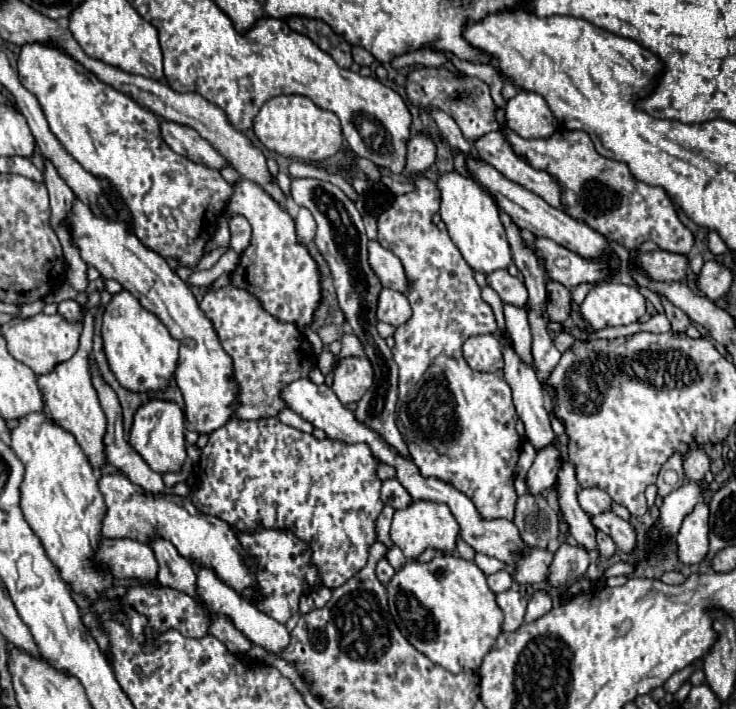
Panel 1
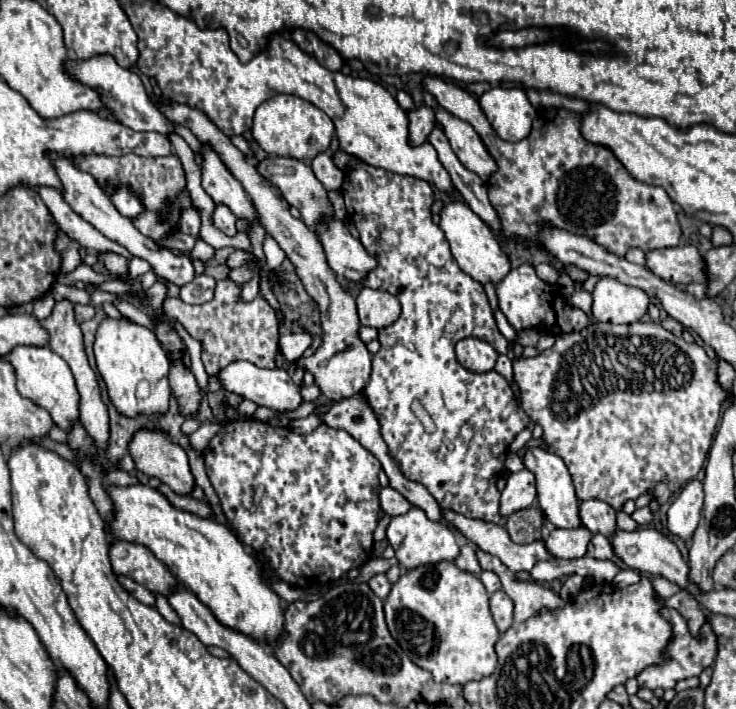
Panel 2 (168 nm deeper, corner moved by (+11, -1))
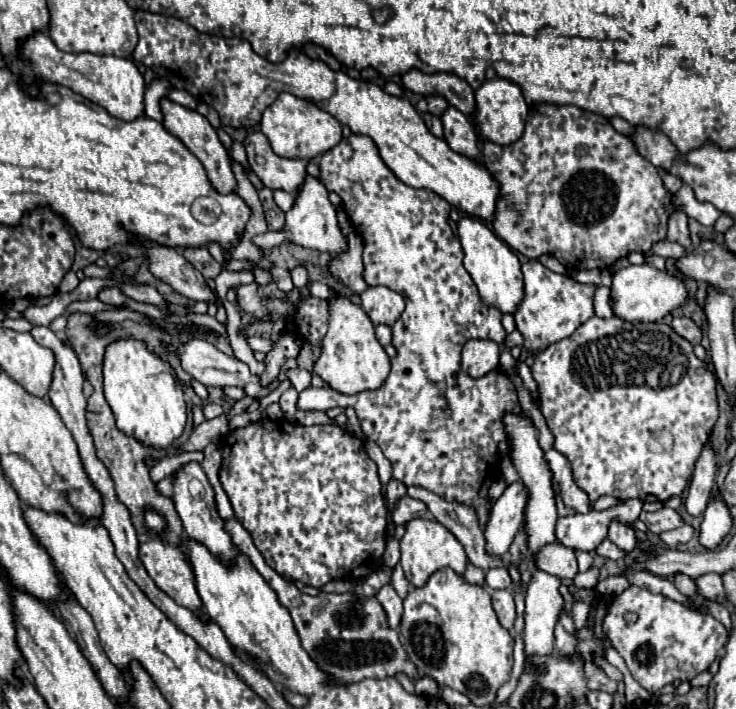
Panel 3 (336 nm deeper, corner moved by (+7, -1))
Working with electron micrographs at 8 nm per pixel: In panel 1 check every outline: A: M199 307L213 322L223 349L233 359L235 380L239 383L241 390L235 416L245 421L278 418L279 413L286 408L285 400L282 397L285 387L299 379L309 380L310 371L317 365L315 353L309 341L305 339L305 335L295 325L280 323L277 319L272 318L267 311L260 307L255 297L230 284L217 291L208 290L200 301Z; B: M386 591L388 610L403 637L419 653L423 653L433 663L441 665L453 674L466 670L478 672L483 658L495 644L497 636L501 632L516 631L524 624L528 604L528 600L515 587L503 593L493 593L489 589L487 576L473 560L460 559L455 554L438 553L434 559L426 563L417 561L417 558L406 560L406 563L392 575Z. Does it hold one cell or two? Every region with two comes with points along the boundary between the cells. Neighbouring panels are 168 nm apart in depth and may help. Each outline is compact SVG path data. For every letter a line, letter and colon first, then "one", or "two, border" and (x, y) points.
A: one
B: two, border (496, 594), (495, 602), (503, 616), (502, 631)

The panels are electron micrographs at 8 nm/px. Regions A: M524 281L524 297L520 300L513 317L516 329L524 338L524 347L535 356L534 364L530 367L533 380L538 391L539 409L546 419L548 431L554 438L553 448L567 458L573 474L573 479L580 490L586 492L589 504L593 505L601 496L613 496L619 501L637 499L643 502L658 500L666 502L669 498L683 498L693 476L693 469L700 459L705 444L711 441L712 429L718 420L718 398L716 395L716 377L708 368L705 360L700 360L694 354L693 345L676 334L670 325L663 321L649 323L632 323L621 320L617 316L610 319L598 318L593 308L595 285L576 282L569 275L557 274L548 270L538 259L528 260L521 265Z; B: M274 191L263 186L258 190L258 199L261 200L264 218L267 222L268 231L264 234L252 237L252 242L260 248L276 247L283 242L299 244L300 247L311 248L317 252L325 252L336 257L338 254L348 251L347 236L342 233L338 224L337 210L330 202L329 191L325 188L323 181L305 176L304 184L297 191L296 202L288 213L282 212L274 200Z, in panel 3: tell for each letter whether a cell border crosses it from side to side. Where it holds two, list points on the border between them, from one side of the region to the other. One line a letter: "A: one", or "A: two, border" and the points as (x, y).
A: two, border (594, 315), (584, 321), (569, 336), (555, 341), (534, 355)
B: two, border (286, 213), (284, 215), (283, 227), (277, 231), (268, 231)

